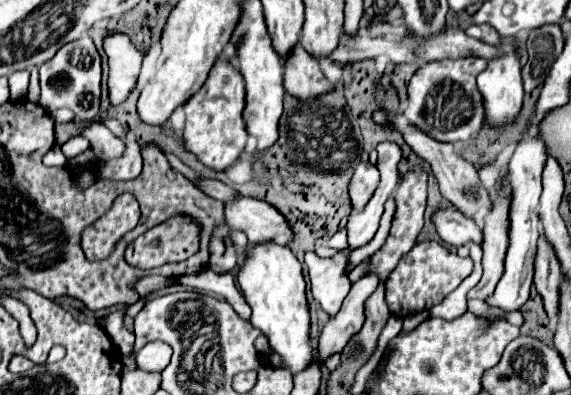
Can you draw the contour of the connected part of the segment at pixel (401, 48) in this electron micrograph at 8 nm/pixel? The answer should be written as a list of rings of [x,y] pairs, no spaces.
[[[396,19],[392,23],[376,23],[370,27],[360,27],[356,37],[352,37],[352,39],[342,35],[338,49],[330,55],[330,59],[336,63],[352,63],[352,61],[360,61],[360,59],[376,59],[378,55],[390,57],[392,63],[412,63],[414,59],[422,59],[422,61],[446,59],[446,57],[454,59],[454,57],[468,57],[468,55],[478,55],[478,57],[492,61],[492,59],[502,57],[504,49],[488,45],[480,39],[468,37],[462,29],[446,29],[432,39],[414,39],[414,37],[406,35],[406,27],[404,27],[402,19]]]

